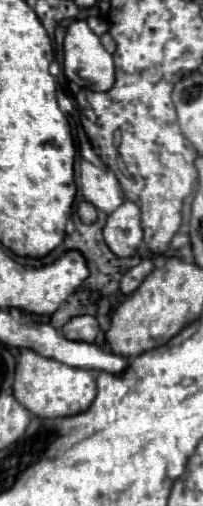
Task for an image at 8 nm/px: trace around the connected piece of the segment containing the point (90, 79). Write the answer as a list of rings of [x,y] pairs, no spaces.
[[[72,20],[64,36],[64,74],[68,80],[88,88],[92,92],[104,92],[114,86],[114,60],[112,54],[104,50],[100,38],[88,28],[86,20]]]

